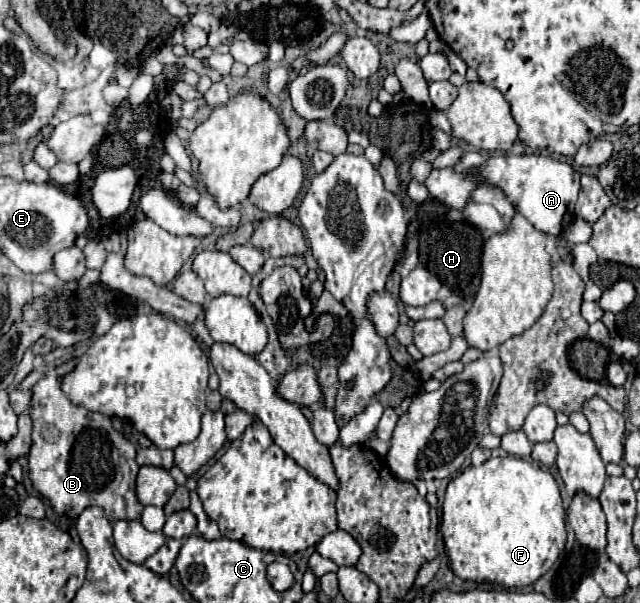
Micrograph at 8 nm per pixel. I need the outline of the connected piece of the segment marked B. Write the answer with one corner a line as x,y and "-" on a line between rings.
77,358
55,366
31,390
33,398
29,416
33,420
33,444
27,460
33,488
51,502
55,512
71,518
77,518
87,506
99,506
111,522
139,520
143,506
137,502
135,492
127,492
125,496
115,494
115,488
123,478
119,466
123,460
133,466
135,476
137,446
125,440
123,434
113,428
107,416
83,410
81,406
75,406
63,398
63,392
59,390
59,376
71,372
75,364

